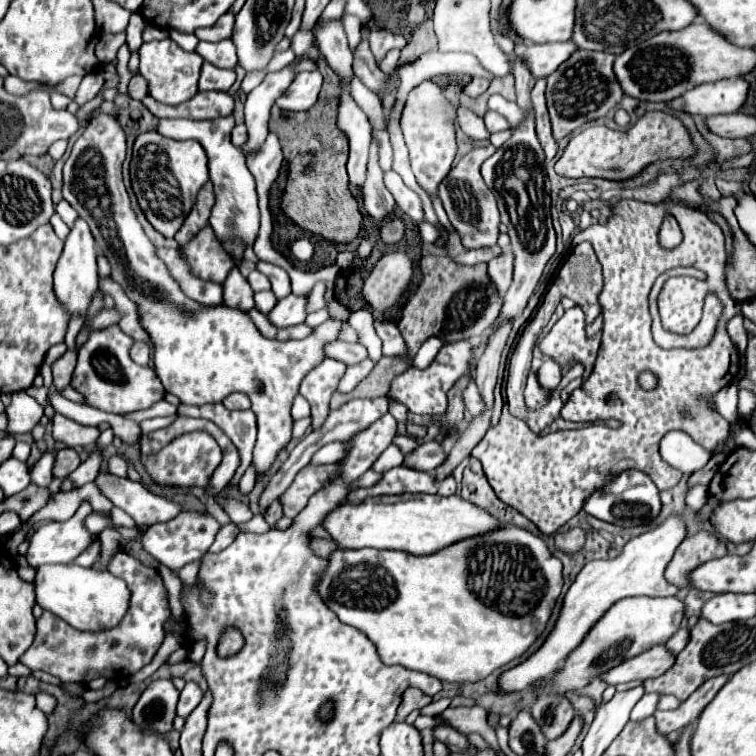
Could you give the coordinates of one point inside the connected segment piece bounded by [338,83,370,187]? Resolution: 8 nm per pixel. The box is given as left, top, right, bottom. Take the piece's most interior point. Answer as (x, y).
(352, 120)

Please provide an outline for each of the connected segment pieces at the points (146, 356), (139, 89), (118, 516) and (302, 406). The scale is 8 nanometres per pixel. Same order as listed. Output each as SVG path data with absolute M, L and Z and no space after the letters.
M134 341L134 345L130 347L130 357L138 365L148 365L150 363L150 347L148 347L148 343Z
M134 75L132 81L130 81L128 91L130 91L130 97L132 99L138 99L138 101L144 99L146 97L146 83L144 83L144 79L140 75Z
M118 507L112 509L112 523L114 523L116 527L136 527L134 519L132 519L130 515L126 515L126 513L124 513L122 509L118 509Z
M298 394L296 396L296 401L292 405L292 417L294 419L300 419L300 417L308 417L311 414L311 408L308 402L305 402L305 399L302 395Z

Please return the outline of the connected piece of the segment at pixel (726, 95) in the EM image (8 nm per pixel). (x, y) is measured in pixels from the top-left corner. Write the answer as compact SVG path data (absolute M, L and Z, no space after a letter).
M740 77L722 79L718 83L702 83L692 91L672 99L668 105L676 111L684 111L688 115L720 115L720 113L736 113L748 93L748 83Z

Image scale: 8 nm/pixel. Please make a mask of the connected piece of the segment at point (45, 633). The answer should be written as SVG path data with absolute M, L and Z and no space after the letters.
M118 551L114 553L114 557L110 559L108 567L106 567L112 575L120 577L126 581L132 597L130 597L130 605L126 611L126 617L122 619L122 623L116 629L108 629L108 631L96 631L96 633L84 633L84 631L72 631L72 627L68 627L68 623L60 623L54 615L44 613L38 621L38 633L34 639L34 645L20 657L20 663L24 663L30 669L40 669L46 671L50 675L60 677L66 683L82 683L86 685L88 681L96 679L96 677L106 677L106 679L128 679L130 675L134 675L136 671L140 671L144 665L148 665L152 661L152 657L156 655L158 647L162 643L158 643L158 639L164 639L164 621L168 619L168 605L166 605L166 589L162 583L162 577L158 575L156 569L152 567L144 567L136 557L128 555L126 551Z

